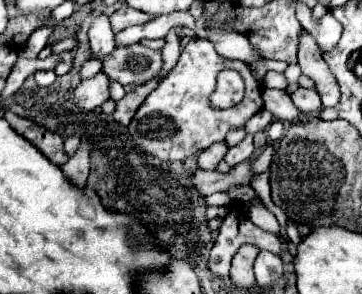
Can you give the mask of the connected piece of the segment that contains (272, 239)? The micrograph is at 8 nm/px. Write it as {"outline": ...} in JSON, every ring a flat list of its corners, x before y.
{"outline":[[230,204,230,212,220,228,220,234,216,238,216,244,210,252,210,270,218,276,228,276,232,256,242,244,254,244,260,250,270,250,274,254,280,254,282,240,276,234,270,234,258,226,254,226,244,208]]}

